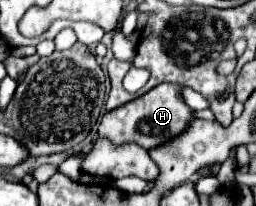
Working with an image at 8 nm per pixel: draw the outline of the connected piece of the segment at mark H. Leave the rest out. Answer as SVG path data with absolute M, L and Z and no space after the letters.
M162 83L150 89L146 95L106 113L102 117L98 135L110 139L114 145L136 143L148 151L162 143L168 143L172 137L178 137L178 133L184 133L186 125L194 121L194 111L184 103L180 89L182 87L176 83Z

